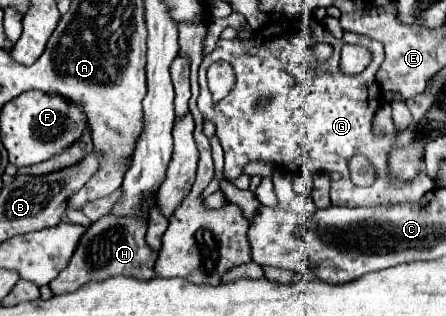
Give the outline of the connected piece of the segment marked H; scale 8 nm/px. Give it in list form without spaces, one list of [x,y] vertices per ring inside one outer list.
[[[137,215],[101,217],[99,221],[91,223],[91,227],[79,239],[79,245],[77,245],[69,265],[49,283],[53,295],[77,291],[79,287],[83,287],[89,281],[105,281],[115,275],[125,275],[125,277],[133,277],[139,281],[151,279],[157,253],[153,253],[145,243],[147,225],[149,225],[149,221],[137,219]]]

